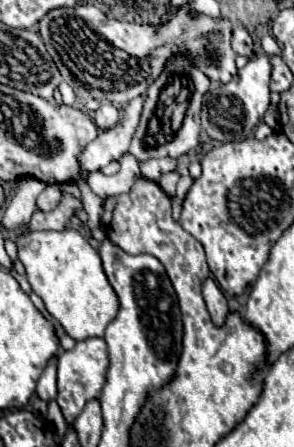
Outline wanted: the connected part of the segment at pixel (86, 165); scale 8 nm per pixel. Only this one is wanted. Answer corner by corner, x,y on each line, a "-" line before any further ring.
142,97
132,99
124,107
124,115
122,115
120,123
114,125
112,129
102,131
92,143
88,143
84,147
84,151
78,157
78,165
82,171
86,171
86,173
100,171
110,161
118,161
128,151
130,139
132,139
138,119
140,119
142,103
144,103

